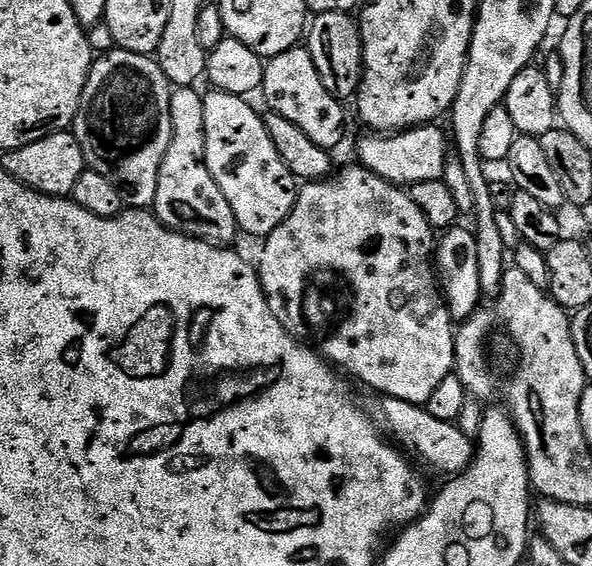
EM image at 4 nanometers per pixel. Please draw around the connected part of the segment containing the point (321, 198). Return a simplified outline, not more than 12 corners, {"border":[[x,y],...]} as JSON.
{"border":[[360,164],[304,183],[264,239],[271,309],[338,270],[323,349],[424,406],[455,370],[435,231]]}

